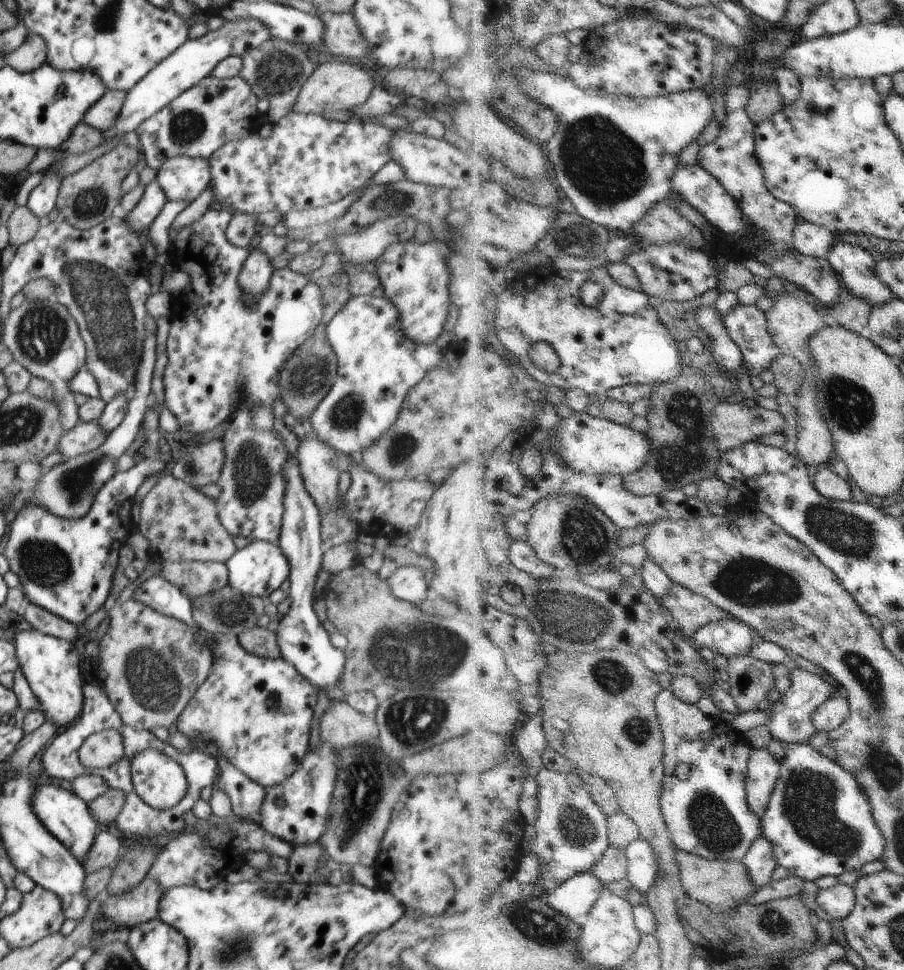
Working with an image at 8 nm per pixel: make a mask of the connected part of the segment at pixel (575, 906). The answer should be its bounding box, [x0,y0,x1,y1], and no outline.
[546,871,605,921]

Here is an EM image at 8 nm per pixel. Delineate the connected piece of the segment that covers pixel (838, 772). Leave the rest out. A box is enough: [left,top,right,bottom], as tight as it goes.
[762,744,888,882]

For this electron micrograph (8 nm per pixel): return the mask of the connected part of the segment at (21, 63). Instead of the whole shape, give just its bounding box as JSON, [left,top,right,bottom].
[5,32,47,73]

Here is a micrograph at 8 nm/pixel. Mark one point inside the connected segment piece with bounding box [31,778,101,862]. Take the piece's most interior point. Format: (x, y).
(66, 816)

